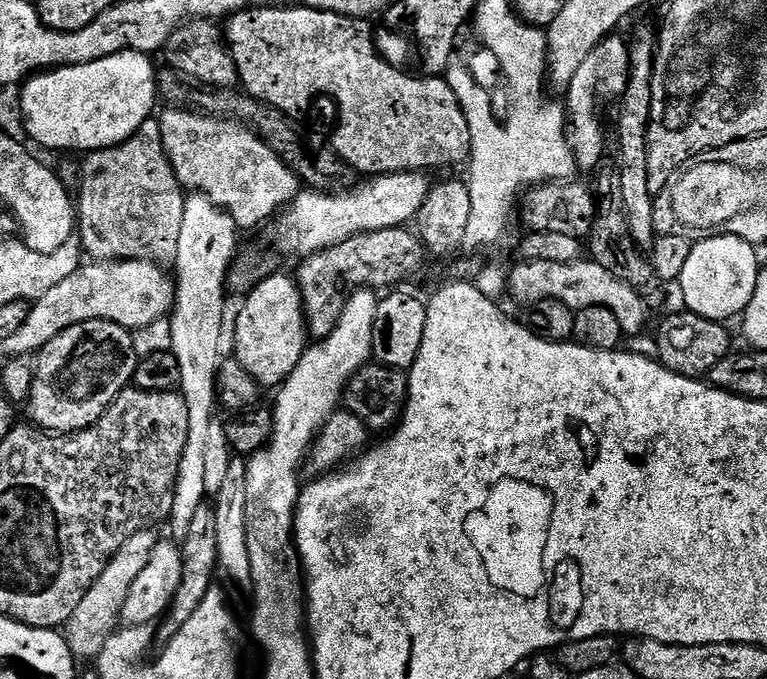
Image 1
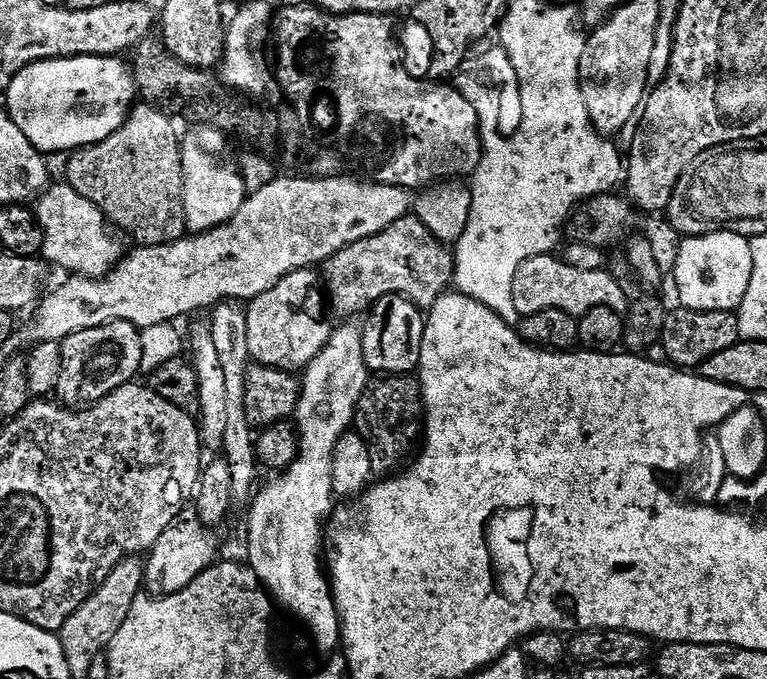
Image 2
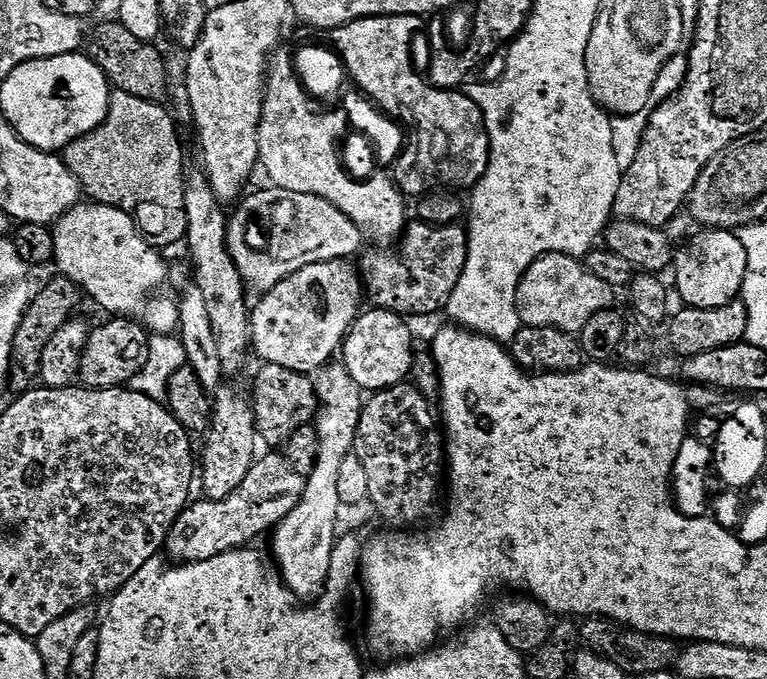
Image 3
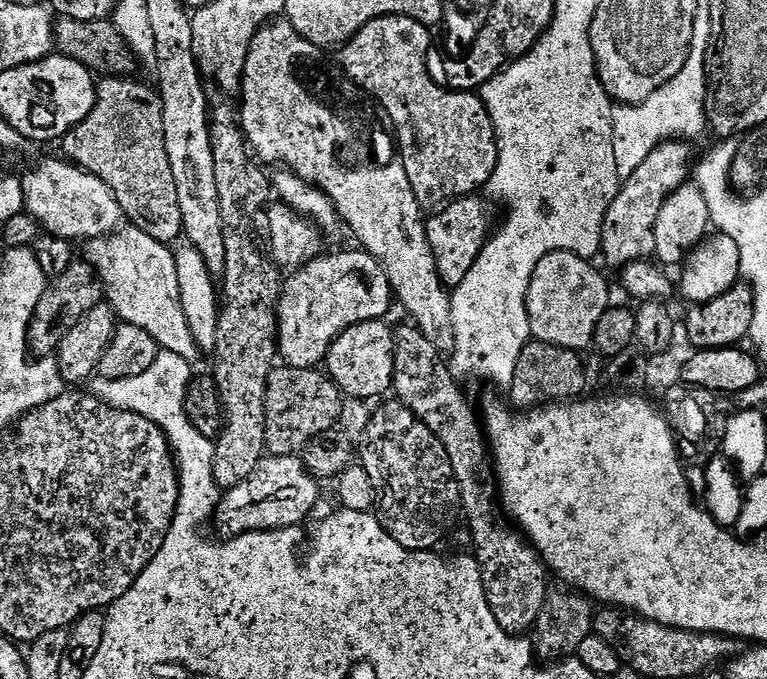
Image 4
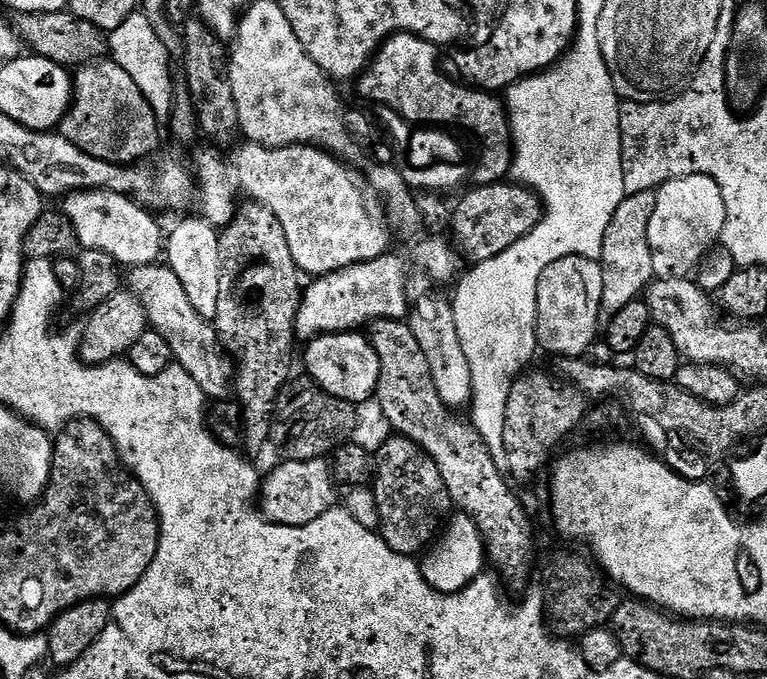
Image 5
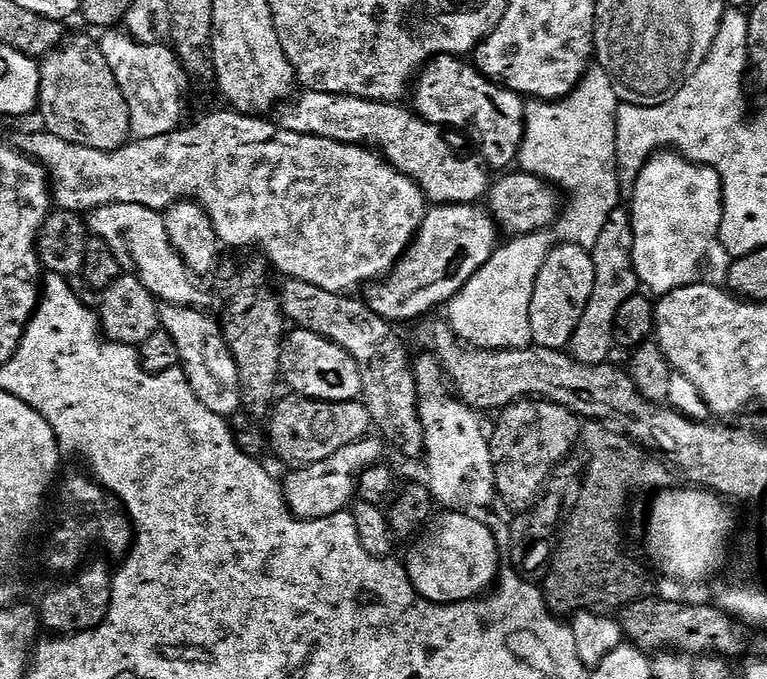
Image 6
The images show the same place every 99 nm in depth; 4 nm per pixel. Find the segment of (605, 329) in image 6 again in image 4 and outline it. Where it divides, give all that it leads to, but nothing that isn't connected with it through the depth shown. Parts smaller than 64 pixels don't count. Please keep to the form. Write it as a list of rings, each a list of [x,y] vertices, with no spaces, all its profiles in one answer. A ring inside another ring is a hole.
[[[676,138],[660,144],[646,158],[646,162],[642,162],[642,166],[638,166],[638,170],[623,181],[620,193],[606,214],[600,235],[602,260],[613,270],[624,268],[635,260],[647,260],[655,253],[654,226],[658,222],[658,214],[666,201],[690,180],[688,163],[692,160],[692,152],[687,147],[691,148]]]

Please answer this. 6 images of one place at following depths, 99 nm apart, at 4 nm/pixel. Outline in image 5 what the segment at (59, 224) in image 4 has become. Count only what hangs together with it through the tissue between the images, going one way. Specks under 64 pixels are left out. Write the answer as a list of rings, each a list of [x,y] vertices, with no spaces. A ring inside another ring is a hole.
[[[90,188],[83,192],[70,192],[63,197],[62,211],[74,226],[81,249],[104,252],[109,261],[117,265],[128,264],[131,269],[144,264],[155,264],[162,256],[160,224],[145,205],[131,196],[109,192],[107,188]]]

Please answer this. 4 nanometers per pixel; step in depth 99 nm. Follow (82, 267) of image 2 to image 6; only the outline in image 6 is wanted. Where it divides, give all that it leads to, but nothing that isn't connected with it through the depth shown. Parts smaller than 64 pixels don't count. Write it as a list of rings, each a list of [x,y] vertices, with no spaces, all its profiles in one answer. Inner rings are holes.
[[[168,306],[162,312],[162,328],[178,342],[178,352],[182,371],[188,377],[194,394],[214,414],[232,418],[241,411],[243,405],[243,386],[240,378],[239,362],[224,340],[224,329],[207,316],[207,311],[199,308],[178,308]]]

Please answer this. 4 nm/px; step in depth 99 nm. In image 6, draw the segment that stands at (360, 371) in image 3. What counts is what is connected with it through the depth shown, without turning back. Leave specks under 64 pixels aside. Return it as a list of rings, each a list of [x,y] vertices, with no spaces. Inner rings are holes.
[[[305,328],[289,331],[284,341],[281,368],[283,383],[292,387],[291,391],[307,400],[329,400],[346,402],[360,400],[364,391],[364,379],[354,358],[342,346],[308,332]]]

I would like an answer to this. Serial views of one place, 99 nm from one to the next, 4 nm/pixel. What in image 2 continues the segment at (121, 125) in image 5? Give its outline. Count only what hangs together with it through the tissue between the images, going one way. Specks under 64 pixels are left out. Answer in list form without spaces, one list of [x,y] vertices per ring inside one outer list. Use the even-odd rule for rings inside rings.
[[[140,102],[110,138],[78,148],[67,157],[66,182],[70,187],[78,190],[82,198],[90,198],[121,233],[133,236],[140,246],[169,244],[186,232],[180,153],[182,136],[179,131],[176,133],[172,124],[175,124],[173,117],[168,113]]]

